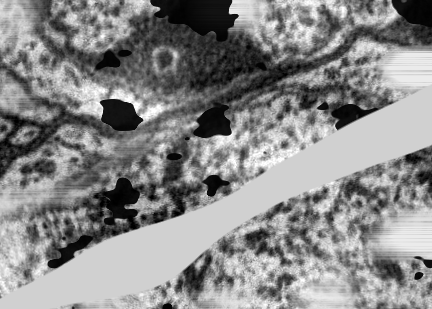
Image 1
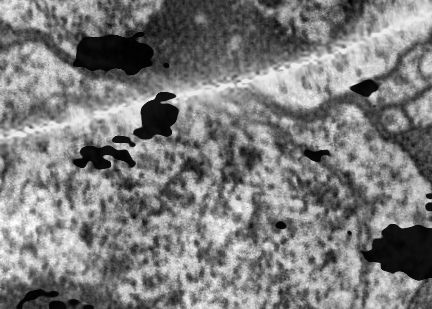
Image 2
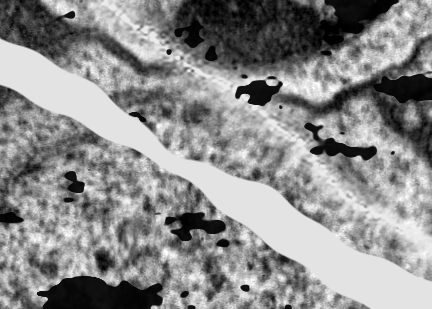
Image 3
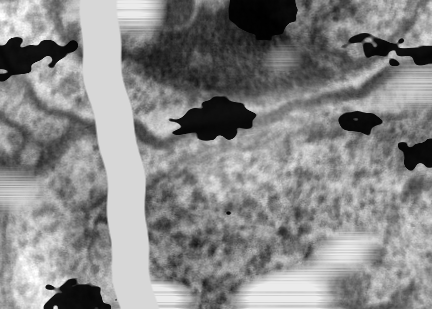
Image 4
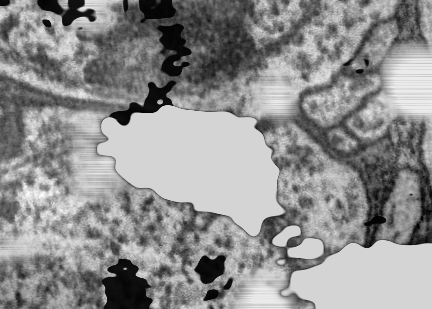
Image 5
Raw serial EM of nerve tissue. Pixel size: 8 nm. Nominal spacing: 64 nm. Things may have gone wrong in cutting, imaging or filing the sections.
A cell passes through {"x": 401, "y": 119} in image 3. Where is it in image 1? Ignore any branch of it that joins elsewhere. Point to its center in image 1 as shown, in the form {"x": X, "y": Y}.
{"x": 26, "y": 134}

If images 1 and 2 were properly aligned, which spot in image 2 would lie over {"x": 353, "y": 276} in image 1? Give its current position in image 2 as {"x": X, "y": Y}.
{"x": 90, "y": 238}

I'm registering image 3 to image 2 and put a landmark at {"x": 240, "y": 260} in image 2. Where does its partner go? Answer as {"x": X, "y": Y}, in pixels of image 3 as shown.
{"x": 252, "y": 295}

